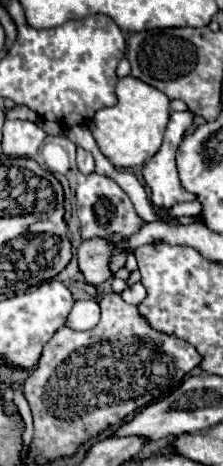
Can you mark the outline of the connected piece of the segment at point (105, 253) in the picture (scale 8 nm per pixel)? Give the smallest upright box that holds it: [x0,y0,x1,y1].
[77,238,113,284]

